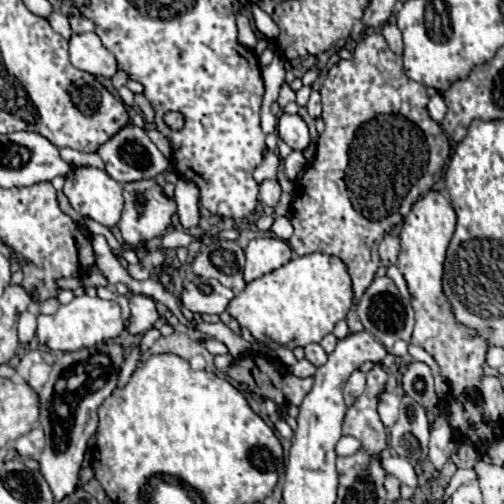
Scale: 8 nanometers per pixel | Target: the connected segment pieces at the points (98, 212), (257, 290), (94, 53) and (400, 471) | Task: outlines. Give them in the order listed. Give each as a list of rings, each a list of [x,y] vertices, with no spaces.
[[[74,166],[66,174],[66,184],[64,184],[64,190],[62,192],[70,200],[72,208],[78,210],[82,216],[92,218],[92,220],[100,222],[106,228],[118,224],[120,214],[122,214],[122,206],[124,206],[122,184],[116,182],[116,180],[112,180],[104,170],[92,168],[92,166]]]
[[[314,252],[296,256],[278,270],[248,282],[246,288],[232,298],[228,312],[240,326],[248,328],[258,342],[296,348],[320,342],[330,334],[336,322],[348,316],[352,298],[352,280],[346,264],[336,256]]]
[[[96,32],[70,36],[70,62],[74,68],[80,68],[94,76],[112,78],[118,70],[114,54],[104,48]]]
[[[372,454],[372,458],[378,460],[380,466],[388,474],[398,476],[406,486],[412,486],[412,488],[418,486],[418,476],[416,476],[416,472],[408,460],[402,460],[400,456],[382,456],[382,454]]]

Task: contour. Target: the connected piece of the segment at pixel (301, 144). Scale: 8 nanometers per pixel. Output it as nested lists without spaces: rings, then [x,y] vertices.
[[[282,114],[278,120],[278,136],[292,148],[304,150],[310,142],[308,124],[298,114]]]

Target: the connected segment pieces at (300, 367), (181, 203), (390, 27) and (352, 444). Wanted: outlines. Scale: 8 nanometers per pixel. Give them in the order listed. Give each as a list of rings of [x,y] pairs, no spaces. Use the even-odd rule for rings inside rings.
[[[304,358],[304,360],[300,360],[296,366],[292,366],[292,368],[290,368],[290,372],[292,372],[292,374],[296,374],[296,376],[300,376],[300,378],[306,378],[306,376],[314,376],[316,366]]]
[[[180,178],[176,182],[176,192],[174,192],[174,200],[178,204],[178,218],[180,224],[190,230],[192,226],[198,226],[200,220],[200,210],[198,210],[198,186],[194,186],[194,182]]]
[[[384,24],[380,32],[382,32],[382,36],[386,38],[390,50],[392,50],[394,54],[402,56],[402,34],[400,34],[398,26],[396,26],[396,24]]]
[[[342,436],[338,440],[338,444],[336,444],[336,454],[338,456],[350,456],[350,454],[354,454],[358,450],[360,450],[360,440],[356,440],[352,436]]]

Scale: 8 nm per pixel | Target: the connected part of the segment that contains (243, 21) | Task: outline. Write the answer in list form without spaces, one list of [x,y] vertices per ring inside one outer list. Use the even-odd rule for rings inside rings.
[[[240,14],[240,16],[236,18],[236,26],[238,26],[238,42],[240,42],[242,46],[246,46],[246,48],[254,48],[254,46],[256,46],[256,36],[254,36],[254,32],[252,32],[250,20],[248,20],[244,14]]]

